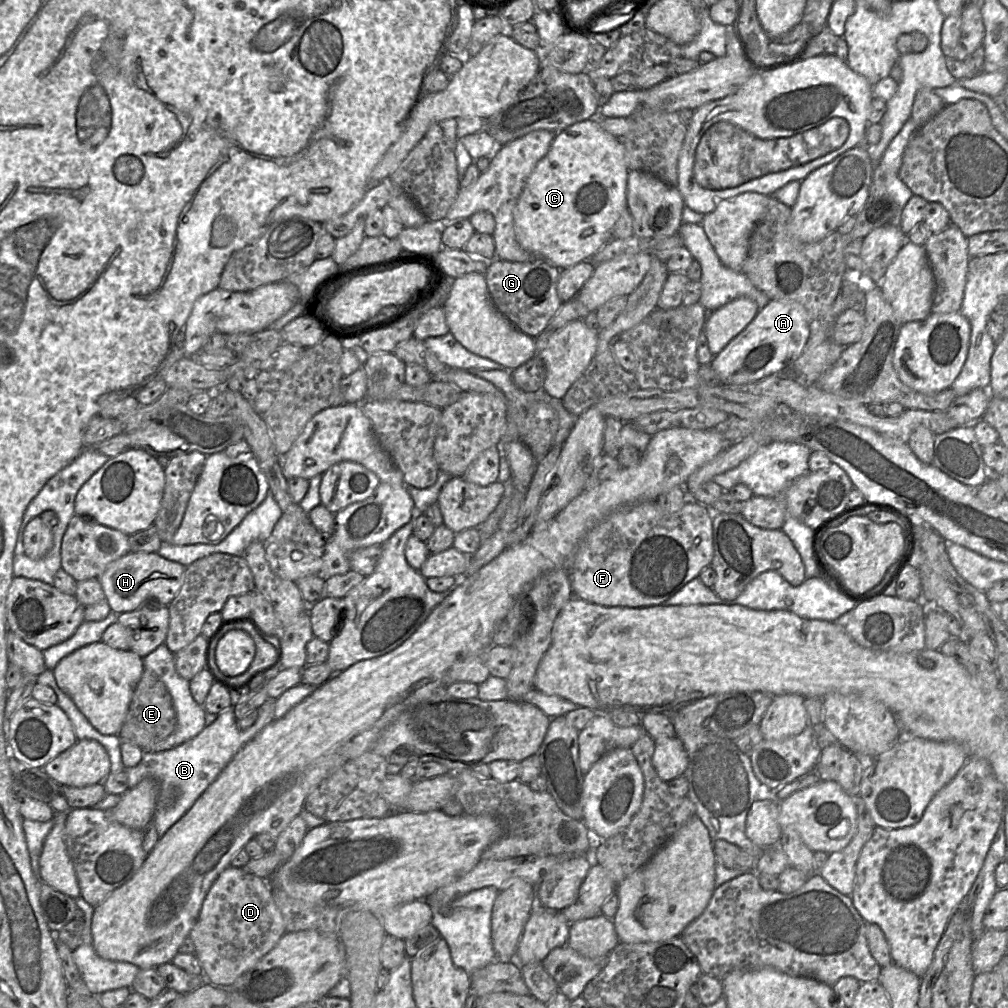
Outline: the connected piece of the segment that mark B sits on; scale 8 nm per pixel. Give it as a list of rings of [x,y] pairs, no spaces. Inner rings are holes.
[[[268,698],[257,709],[256,722],[246,730],[239,729],[234,707],[231,706],[222,711],[213,723],[206,725],[194,738],[166,751],[143,753],[138,765],[124,769],[128,777],[129,788],[135,787],[145,778],[153,778],[158,782],[159,795],[154,825],[159,837],[162,837],[193,806],[239,749],[275,720],[275,700]]]

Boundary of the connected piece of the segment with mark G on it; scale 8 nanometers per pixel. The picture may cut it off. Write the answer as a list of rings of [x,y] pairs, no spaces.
[[[493,259],[489,262],[485,279],[493,305],[518,330],[536,338],[562,306],[557,293],[560,269],[545,260],[512,262]]]

